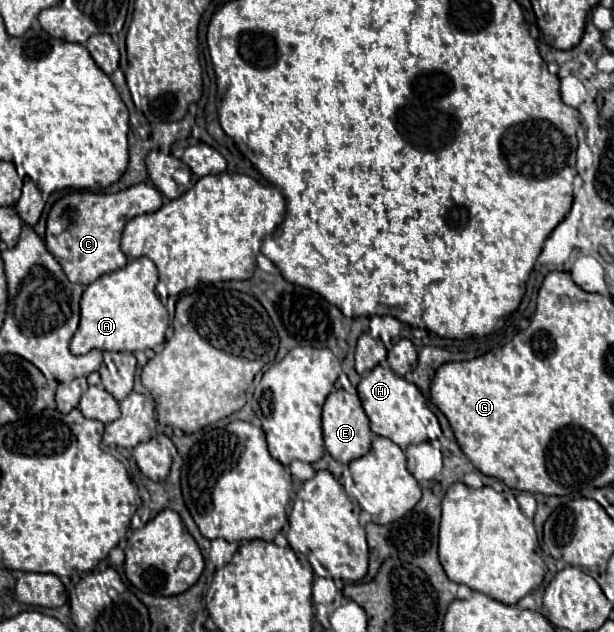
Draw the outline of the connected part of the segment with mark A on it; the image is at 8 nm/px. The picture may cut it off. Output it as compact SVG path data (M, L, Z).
M142 256L130 260L124 268L114 270L112 274L102 274L96 282L88 284L80 300L78 330L70 342L72 354L88 354L94 348L112 352L136 352L164 344L168 312L154 290L156 282L158 270L154 262Z

